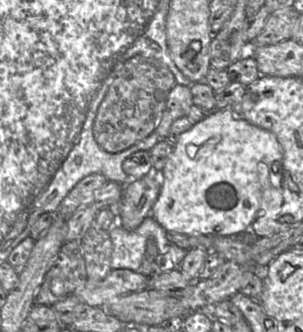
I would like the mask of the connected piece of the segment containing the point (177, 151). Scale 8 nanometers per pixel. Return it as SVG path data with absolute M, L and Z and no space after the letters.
M214 110L209 117L182 133L161 172L161 190L151 216L167 231L188 236L236 235L252 225L268 189L281 188L283 150L276 136L230 111Z

